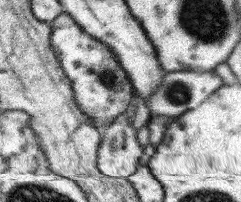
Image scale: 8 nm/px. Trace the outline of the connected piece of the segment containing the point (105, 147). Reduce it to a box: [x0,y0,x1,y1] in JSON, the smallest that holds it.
[97,114,145,178]

